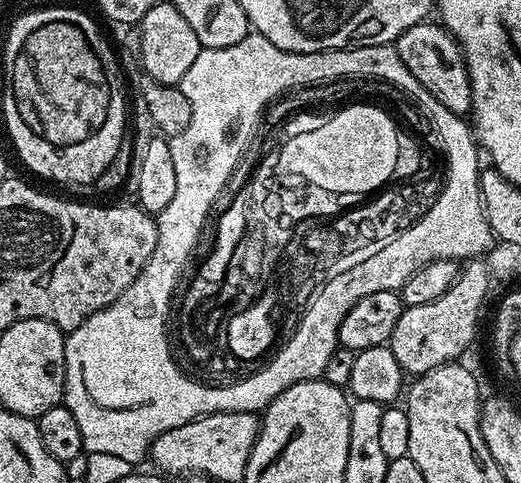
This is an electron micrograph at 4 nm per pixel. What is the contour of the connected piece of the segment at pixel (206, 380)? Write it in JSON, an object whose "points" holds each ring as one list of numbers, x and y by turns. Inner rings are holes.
{"points":[[249,32,242,40,238,40,238,44,230,44,230,48,201,49,198,60,190,64,190,69,186,71,186,76,182,76,178,87,190,102,192,113,182,134,170,138,170,156,174,160,174,176,178,176,178,185,174,188,174,200,170,200,170,204,166,204,164,211,156,218,158,244,134,284,130,284,130,288,126,288,126,292,122,292,114,304,94,312,90,320,67,331,64,340,62,402,70,408,70,412,74,412,74,420,78,420,85,451,88,454,106,452,107,455,118,456,133,464,139,464,143,458,145,461,154,439,162,432,170,432,170,428,178,428,204,414,260,412,279,394,286,392,286,388,320,378,326,368,326,360,330,360,332,353,338,349,338,328,346,312,350,312,350,308,354,308,362,296,383,290,399,291,404,282,410,280,418,268,430,264,430,260,476,260,487,255,494,246,494,235,480,194,482,164,476,155,478,143,474,131,461,115,438,104,438,100,434,100,434,96,430,96,430,92,426,92,426,88,422,88,414,76,410,76,410,68,402,64,395,45,353,46,343,50,323,50,317,54,285,54,282,48,270,44,266,36],[345,73,381,74,383,78,400,82,400,86,420,98,420,103,426,108,426,116,437,125,436,130,440,131,446,148,450,170,448,190,444,190,444,198,440,198,440,205,436,206,435,211,419,224,406,228,403,237,397,238,396,243,368,246,364,254,352,254,352,262,340,262,340,266,324,266,324,270,312,270,312,278,300,278,300,282,292,282,292,278,288,278,288,282,272,282,272,278,268,278,268,274,272,274,272,262,254,264,252,286,262,304,276,300,290,284,296,284,296,292,288,318,278,336,266,350,256,354,258,375,250,381,240,372,240,356,230,346,228,310,234,306,232,294,238,294,240,290,248,294,250,290,246,274,253,253,241,245,230,244,218,274,206,276,208,266,220,254,220,244,226,235,216,227,204,226,200,217,204,215,208,202,212,202,221,183,225,183,228,170,232,169,240,146,244,146,244,138,248,138,248,130,252,130,252,118,256,118,256,110,260,110,260,102,264,102,264,98,269,98,291,83]]}

